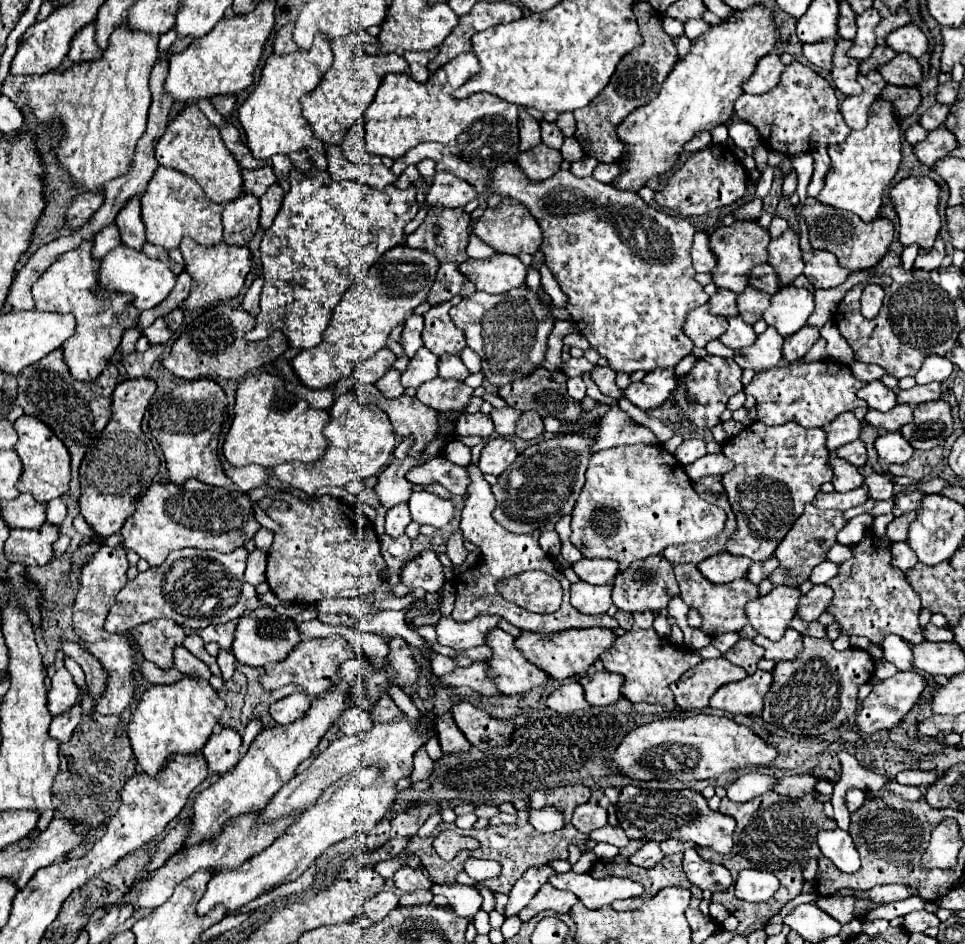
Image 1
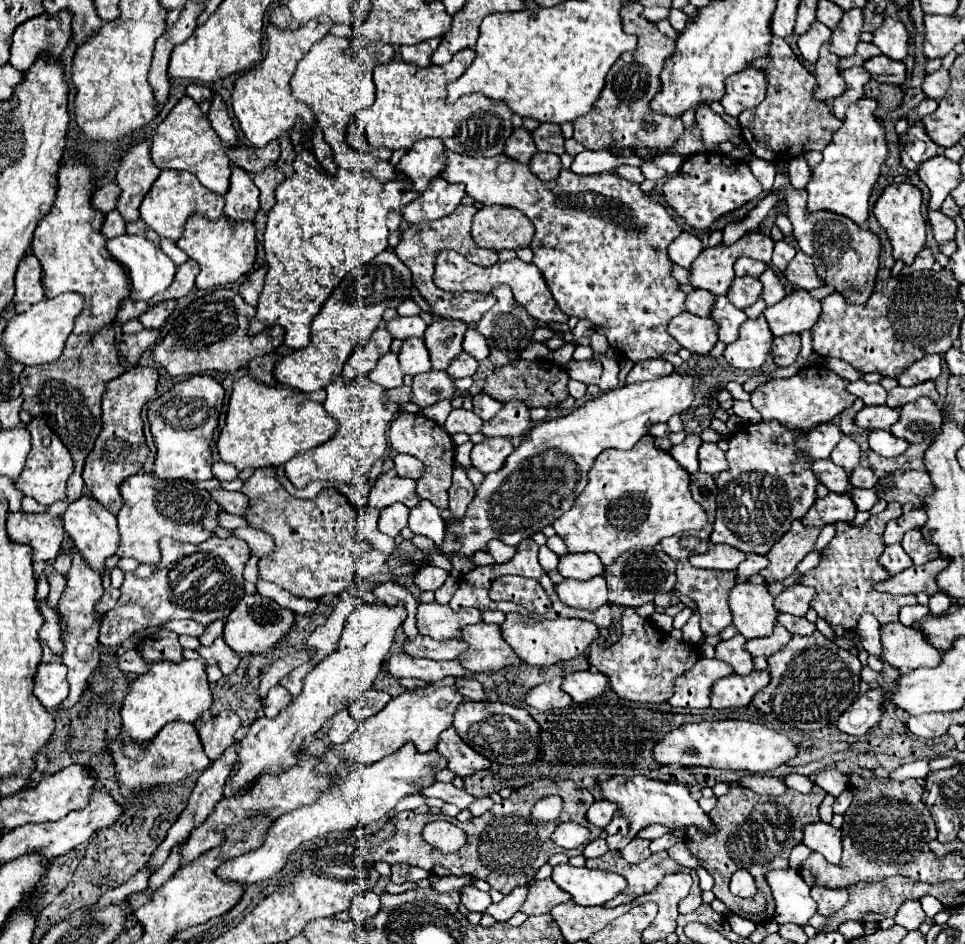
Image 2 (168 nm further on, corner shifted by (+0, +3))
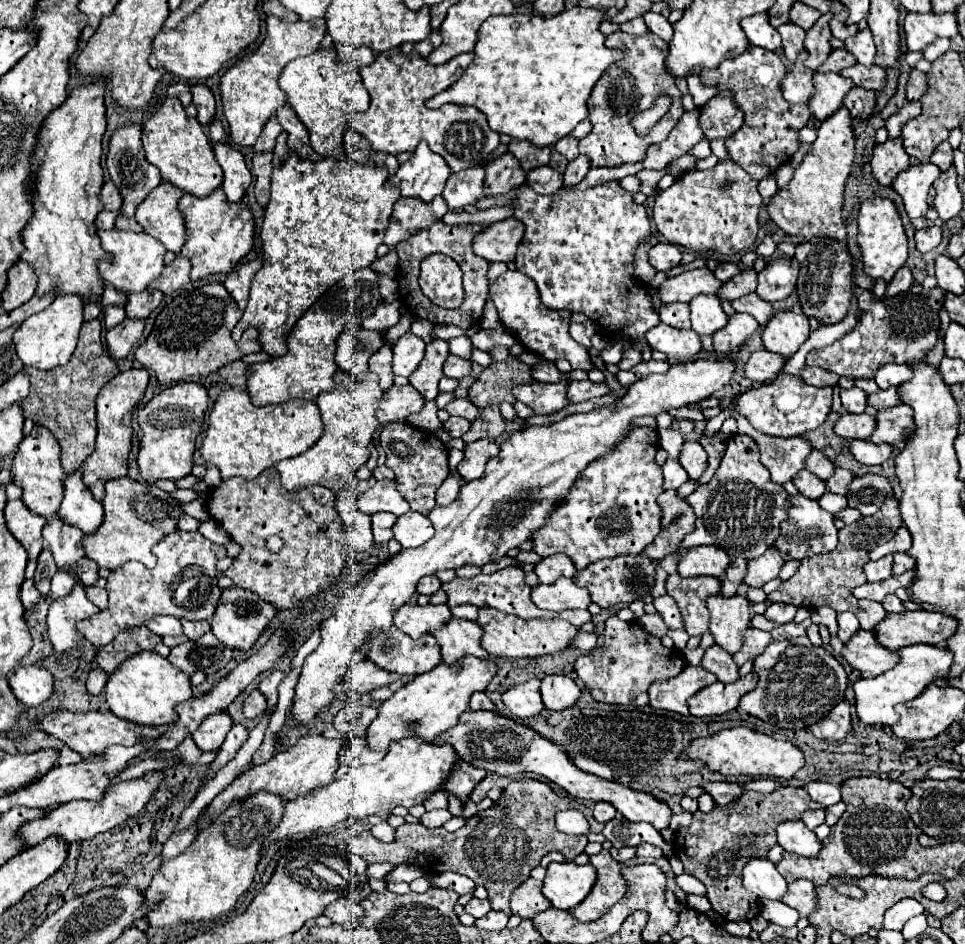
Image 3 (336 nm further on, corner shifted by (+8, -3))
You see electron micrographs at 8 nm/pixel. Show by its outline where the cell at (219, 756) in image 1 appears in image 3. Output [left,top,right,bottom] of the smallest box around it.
[192,711,234,751]

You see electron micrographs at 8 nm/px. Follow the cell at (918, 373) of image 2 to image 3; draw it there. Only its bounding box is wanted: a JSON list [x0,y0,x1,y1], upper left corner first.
[874,365,914,389]

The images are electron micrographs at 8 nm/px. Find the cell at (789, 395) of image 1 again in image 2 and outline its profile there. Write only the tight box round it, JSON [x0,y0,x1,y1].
[752,365,856,431]

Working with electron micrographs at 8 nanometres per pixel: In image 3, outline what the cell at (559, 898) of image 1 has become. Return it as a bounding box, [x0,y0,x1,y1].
[510,879,552,919]

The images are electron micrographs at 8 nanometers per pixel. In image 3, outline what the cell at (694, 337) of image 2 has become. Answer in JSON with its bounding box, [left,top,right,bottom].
[646,323,702,359]

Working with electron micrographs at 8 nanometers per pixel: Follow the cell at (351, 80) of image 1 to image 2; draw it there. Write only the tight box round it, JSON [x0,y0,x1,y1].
[290,35,394,169]

